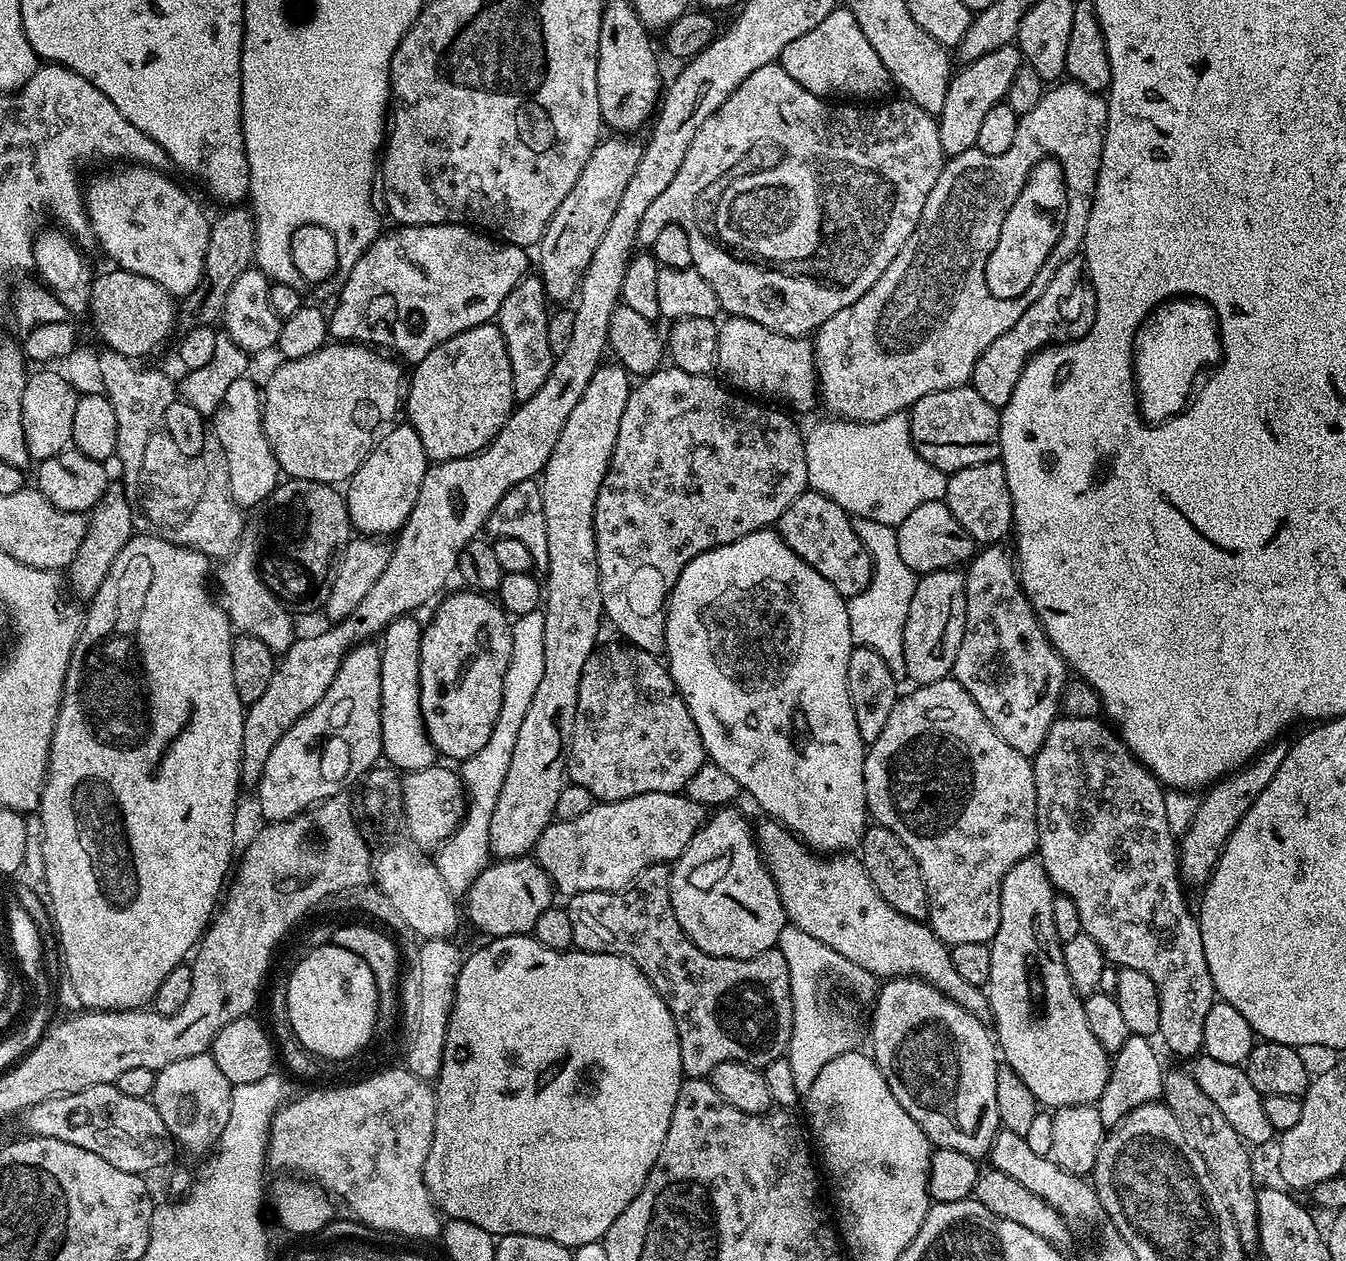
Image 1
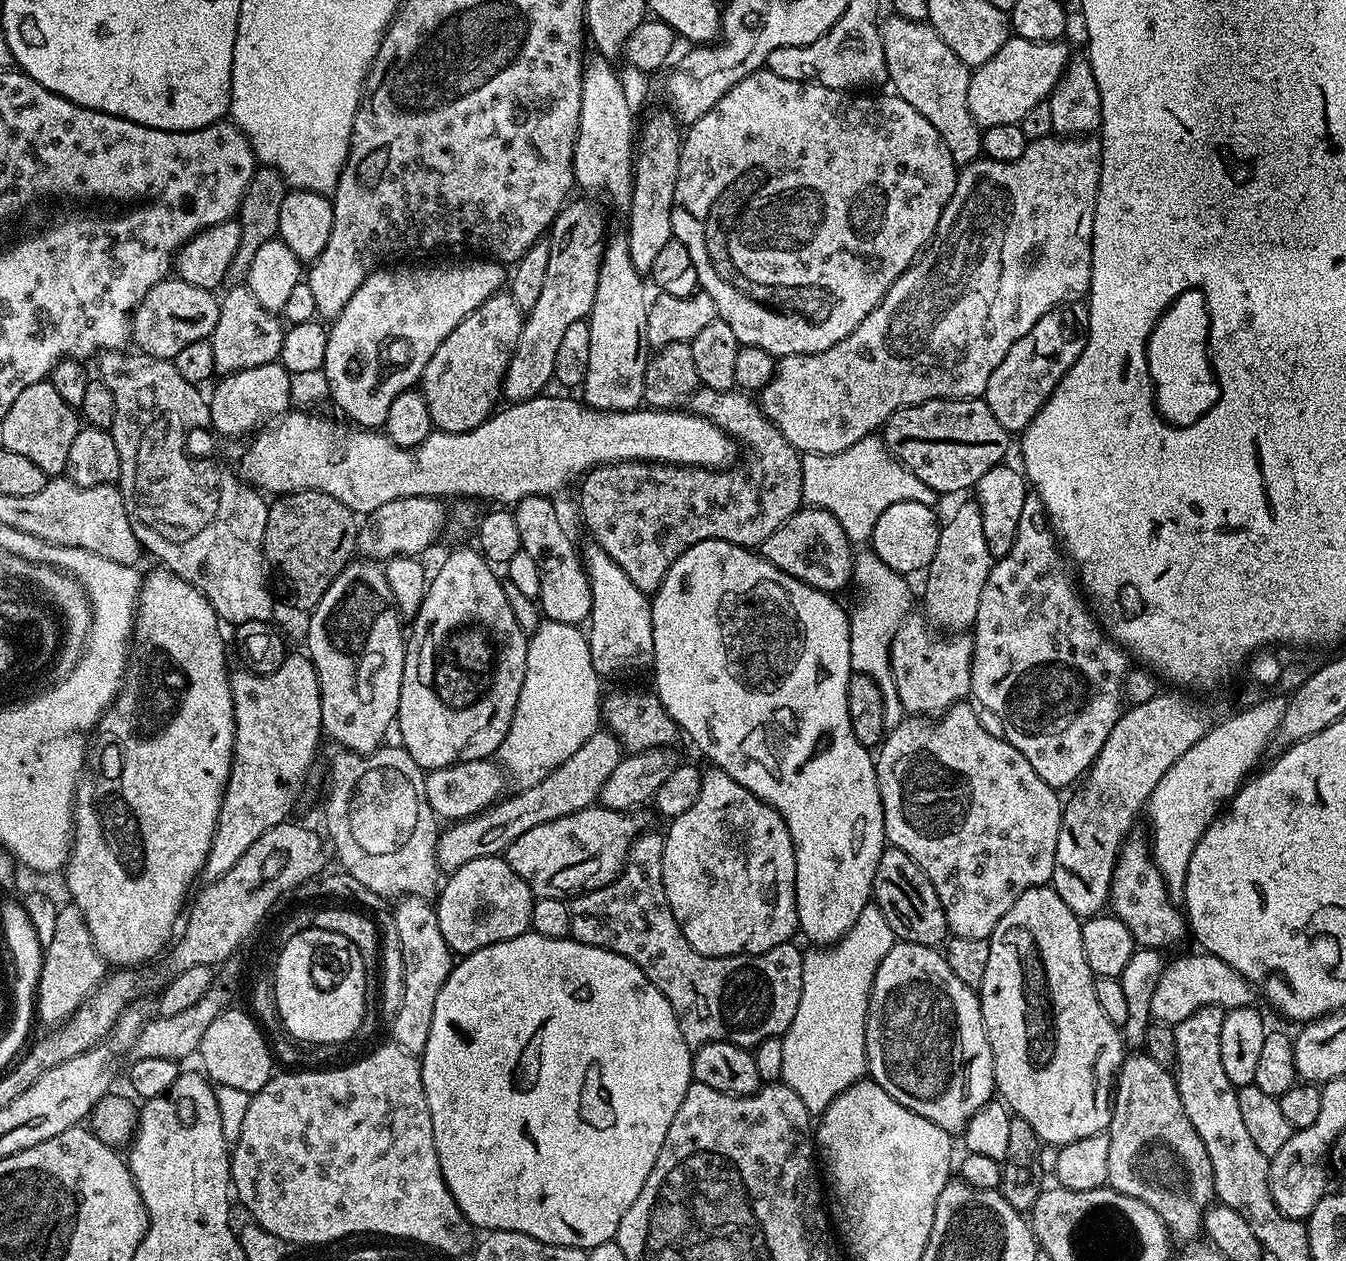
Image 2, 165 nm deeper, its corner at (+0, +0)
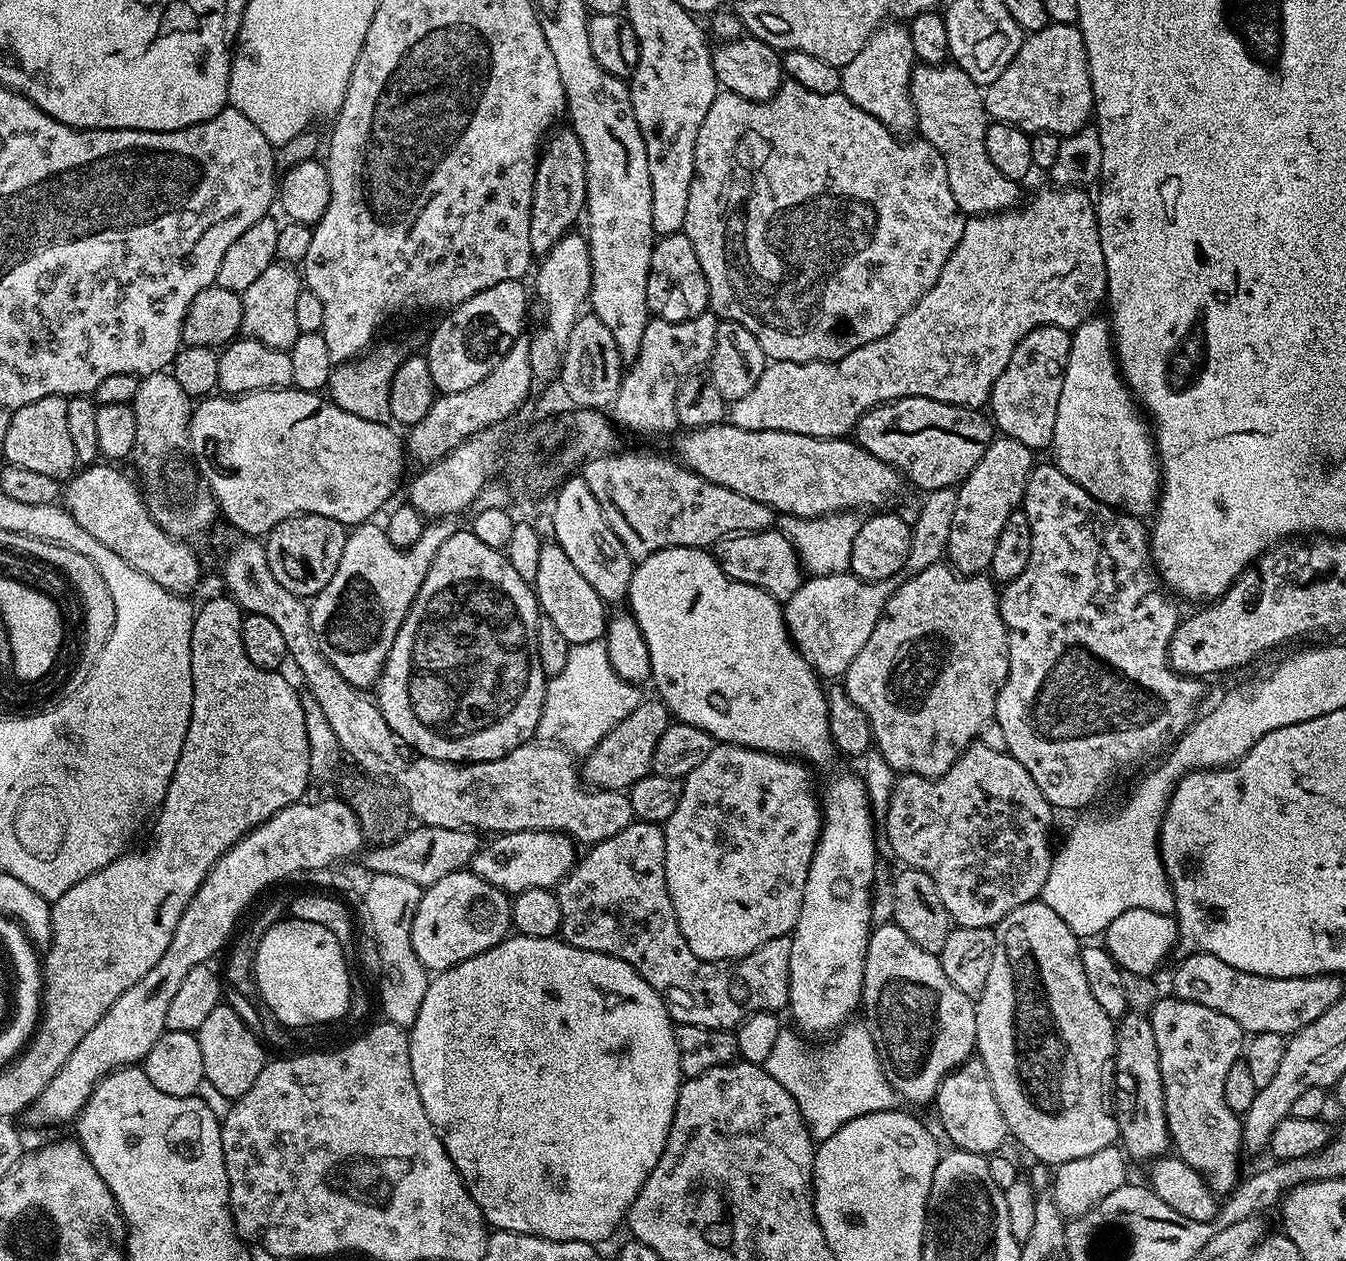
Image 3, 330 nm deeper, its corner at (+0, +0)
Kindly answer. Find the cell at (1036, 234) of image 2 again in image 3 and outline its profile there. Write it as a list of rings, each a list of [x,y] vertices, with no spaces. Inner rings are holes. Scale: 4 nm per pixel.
[[[1065,188],[1063,190],[1051,190],[1052,192],[1040,192],[1032,201],[1021,203],[1015,208],[1003,212],[993,212],[987,216],[973,216],[965,219],[962,238],[958,246],[950,254],[946,266],[942,266],[942,274],[938,274],[938,282],[930,286],[926,294],[905,316],[898,322],[890,334],[846,354],[842,359],[835,360],[812,360],[809,364],[798,362],[786,362],[785,360],[773,360],[765,367],[762,378],[746,394],[746,398],[738,398],[730,404],[730,423],[742,430],[782,430],[790,434],[806,434],[819,440],[838,440],[847,437],[860,421],[864,413],[879,404],[888,404],[891,400],[901,400],[907,396],[921,396],[938,402],[946,402],[963,408],[983,409],[992,399],[992,387],[998,382],[998,374],[1006,370],[1006,362],[1010,362],[1010,354],[1030,334],[1030,330],[1041,328],[1047,324],[1053,324],[1059,328],[1074,330],[1079,324],[1088,319],[1101,307],[1108,290],[1108,279],[1106,278],[1106,258],[1102,258],[1102,242],[1098,234],[1098,222],[1096,221],[1096,205],[1093,197],[1087,196],[1084,188]]]

